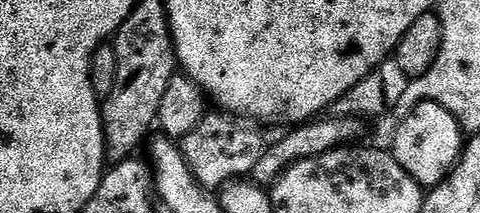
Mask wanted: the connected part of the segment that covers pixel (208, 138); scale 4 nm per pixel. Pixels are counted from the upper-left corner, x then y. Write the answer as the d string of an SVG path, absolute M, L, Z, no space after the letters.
M213 110L180 141L180 145L197 181L207 190L220 190L235 180L252 177L267 147L267 139L260 130L256 123L242 117Z

